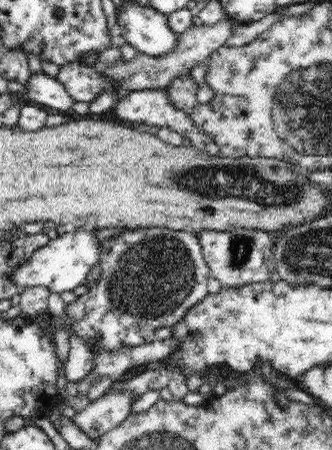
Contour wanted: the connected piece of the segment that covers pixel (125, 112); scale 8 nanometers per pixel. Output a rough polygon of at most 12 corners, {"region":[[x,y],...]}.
{"region":[[167,88],[124,92],[115,102],[121,121],[171,126],[211,155],[218,146]]}

